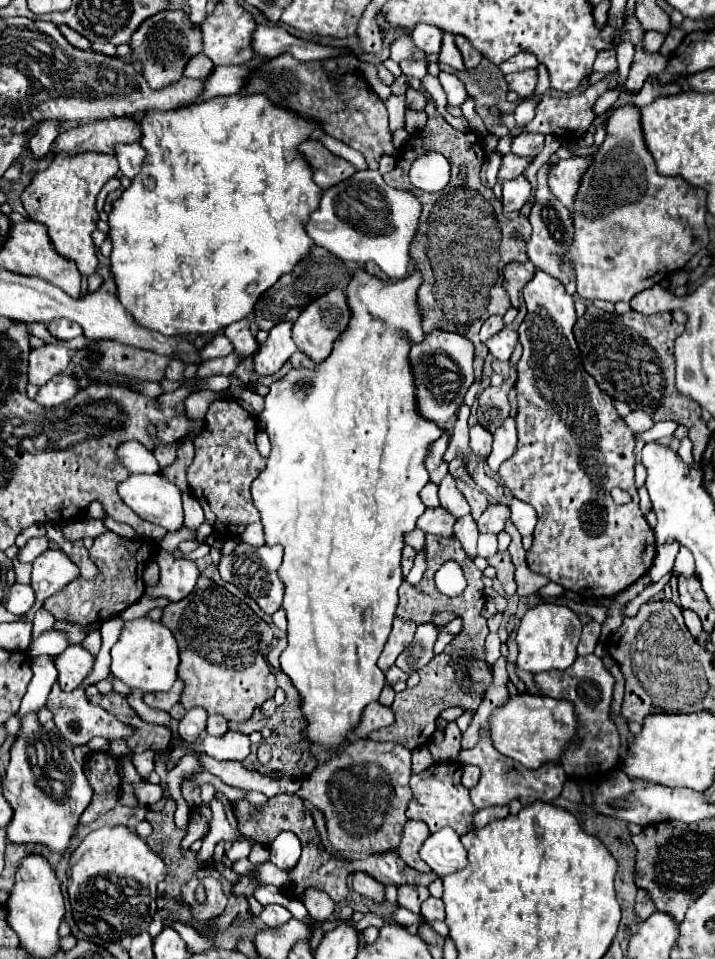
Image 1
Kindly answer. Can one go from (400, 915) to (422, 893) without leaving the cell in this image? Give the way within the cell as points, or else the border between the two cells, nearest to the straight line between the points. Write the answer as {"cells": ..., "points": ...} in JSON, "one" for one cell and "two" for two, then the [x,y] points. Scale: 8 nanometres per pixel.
{"cells":"two","points":[[397,906],[403,907],[408,911],[413,911],[414,913],[420,914]]}

